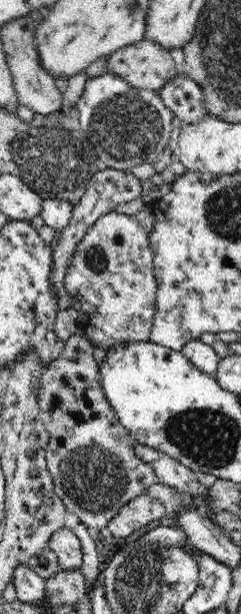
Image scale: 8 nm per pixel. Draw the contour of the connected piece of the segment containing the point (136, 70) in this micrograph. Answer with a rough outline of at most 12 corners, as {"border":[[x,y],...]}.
{"border":[[145,38],[112,52],[105,73],[156,92],[180,71]]}

